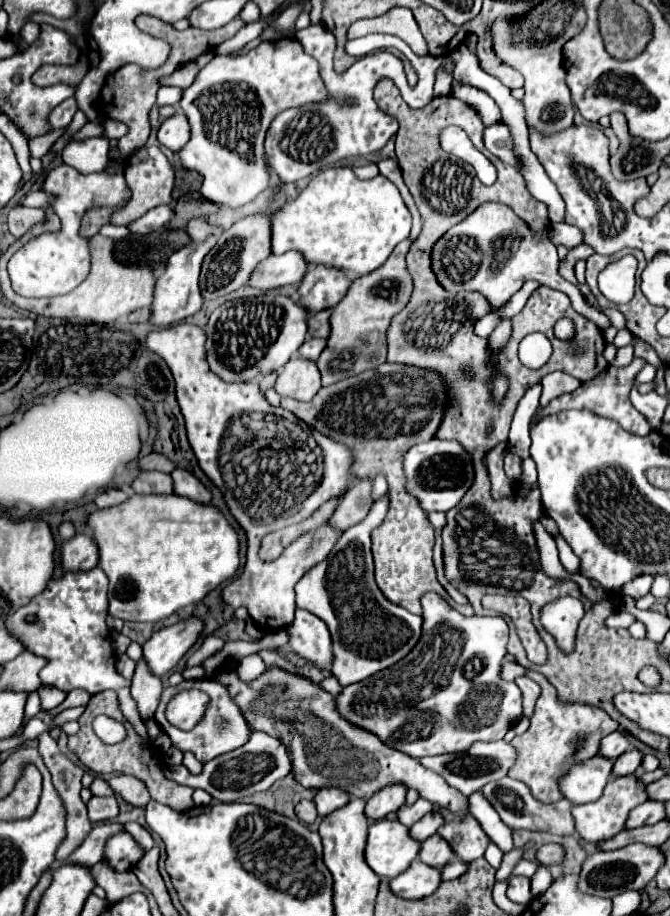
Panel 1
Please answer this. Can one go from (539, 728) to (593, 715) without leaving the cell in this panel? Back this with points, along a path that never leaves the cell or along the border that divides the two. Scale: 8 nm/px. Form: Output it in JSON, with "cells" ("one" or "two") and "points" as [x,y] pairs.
{"cells":"one","points":[[548,744]]}

